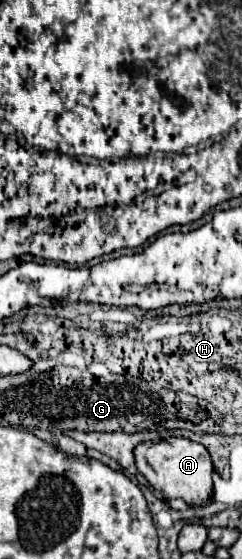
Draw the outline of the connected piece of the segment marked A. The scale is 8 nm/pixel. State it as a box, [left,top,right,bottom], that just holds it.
[134,437,212,505]

